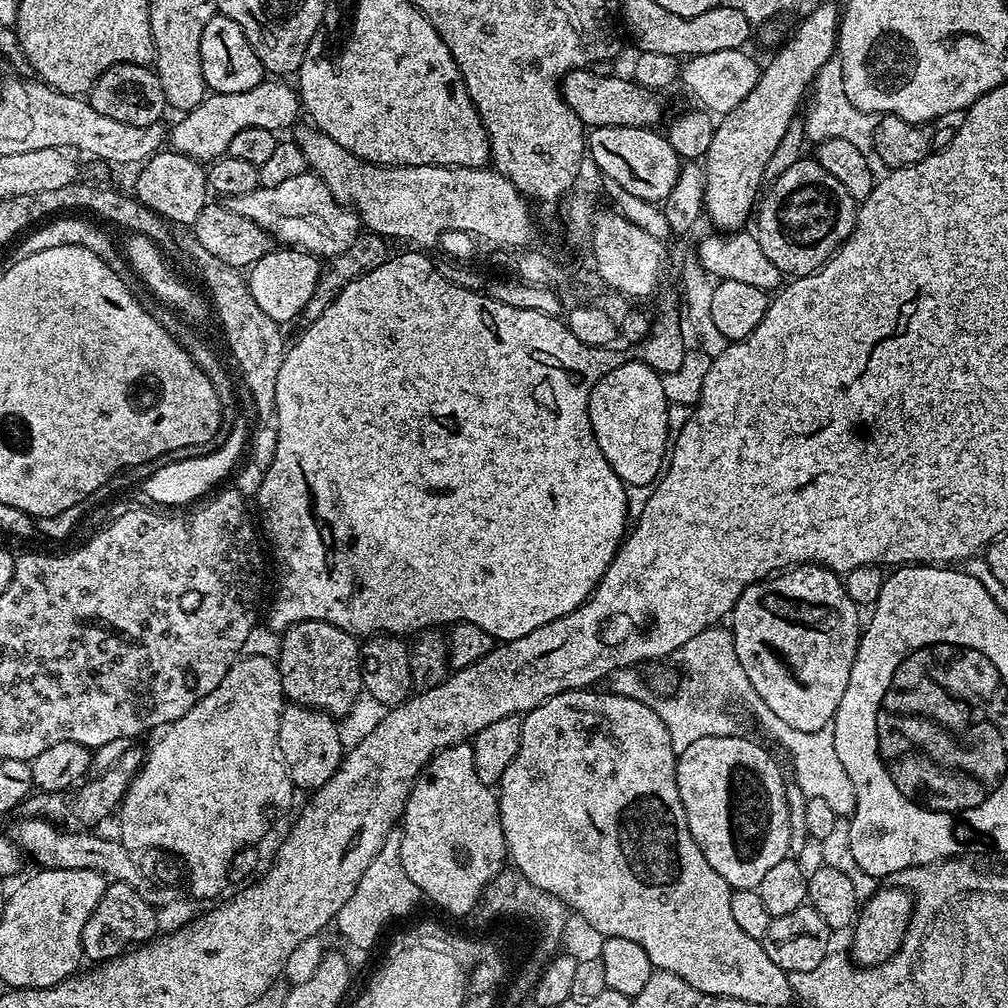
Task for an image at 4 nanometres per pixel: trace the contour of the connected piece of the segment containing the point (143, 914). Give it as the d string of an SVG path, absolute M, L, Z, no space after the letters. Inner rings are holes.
M109 883L98 906L94 906L94 914L86 918L86 926L82 930L84 960L88 962L113 960L133 946L151 941L157 935L156 916L158 916L157 909L147 904L129 884Z

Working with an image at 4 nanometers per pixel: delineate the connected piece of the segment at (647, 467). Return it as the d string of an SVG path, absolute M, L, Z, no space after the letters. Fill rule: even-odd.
M633 358L629 364L609 367L592 387L588 399L588 417L594 438L604 457L611 462L614 474L618 474L629 489L647 489L655 485L670 452L670 403L663 394L660 378L661 373L655 372L649 364Z

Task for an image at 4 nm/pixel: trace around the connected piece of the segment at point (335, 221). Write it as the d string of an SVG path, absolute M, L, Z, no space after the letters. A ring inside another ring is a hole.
M311 170L298 174L298 178L290 178L279 186L259 187L250 190L250 194L227 197L226 207L234 210L234 214L242 214L242 218L250 218L250 222L258 222L262 230L272 235L273 241L310 252L317 258L331 258L342 254L362 232L360 218L355 211L351 207L338 203L334 194L330 194L326 182L322 182L322 178L318 178Z

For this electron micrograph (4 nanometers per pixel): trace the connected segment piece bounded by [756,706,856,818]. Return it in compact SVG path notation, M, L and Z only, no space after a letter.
M757 707L756 716L760 724L788 751L788 764L792 767L791 779L808 798L822 798L834 810L837 817L848 818L856 810L854 786L842 770L842 762L838 762L838 750L834 750L834 734L831 727L807 732L794 730L794 726L786 726L782 718L778 718L769 708Z

